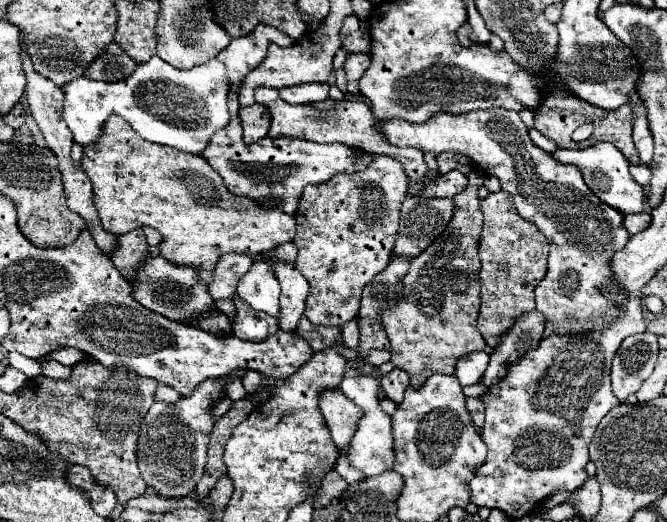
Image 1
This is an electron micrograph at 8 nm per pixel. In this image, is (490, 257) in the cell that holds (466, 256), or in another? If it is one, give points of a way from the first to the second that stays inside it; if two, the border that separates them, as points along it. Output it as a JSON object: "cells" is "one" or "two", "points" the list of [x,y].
{"cells":"two","points":[[480,199],[483,228],[479,237],[478,250],[481,268],[479,271],[480,311],[477,319],[477,329],[483,337]]}

